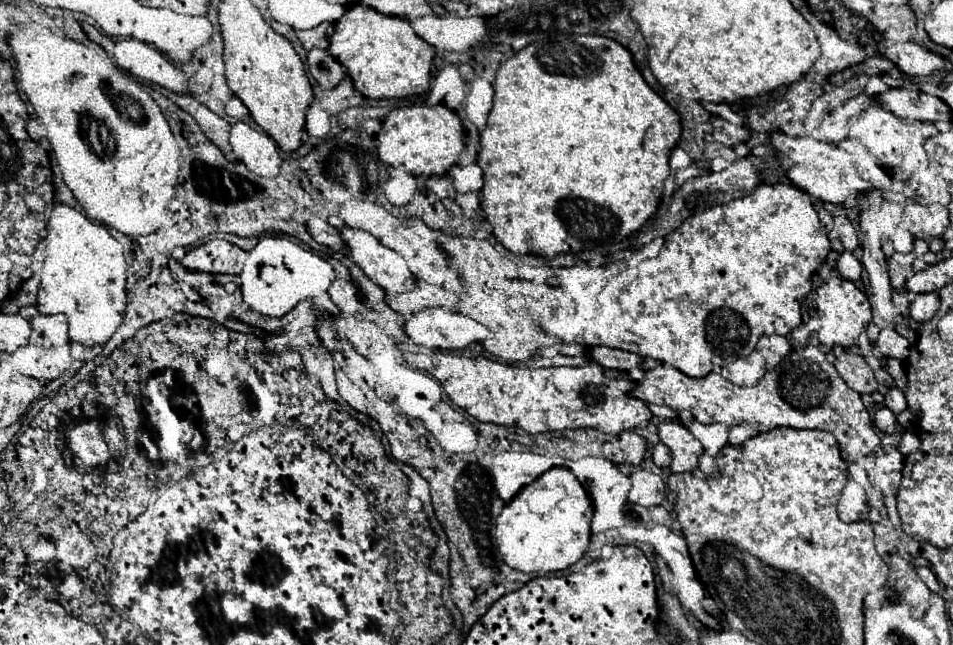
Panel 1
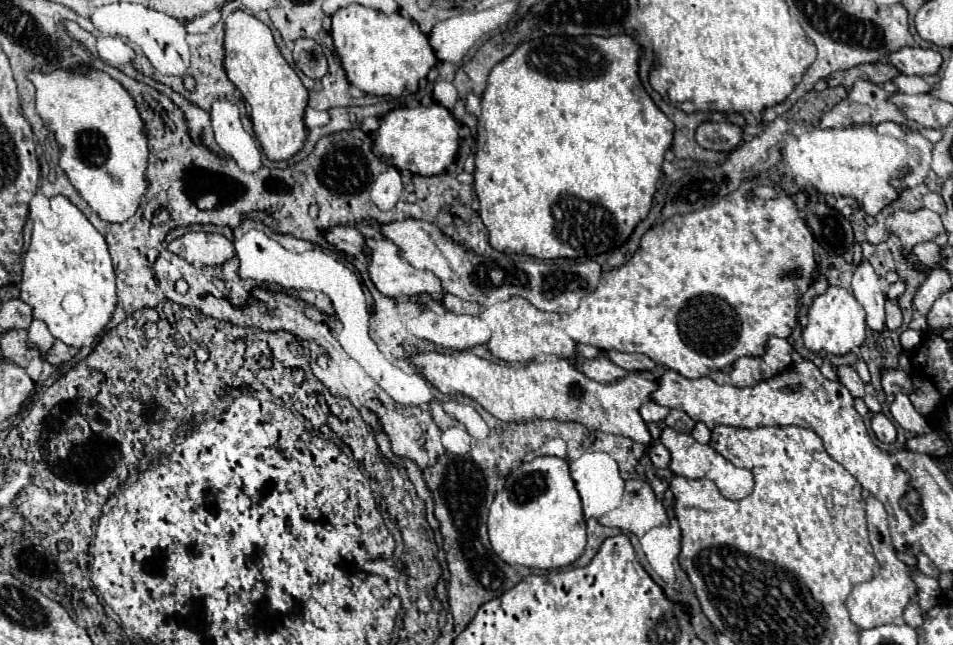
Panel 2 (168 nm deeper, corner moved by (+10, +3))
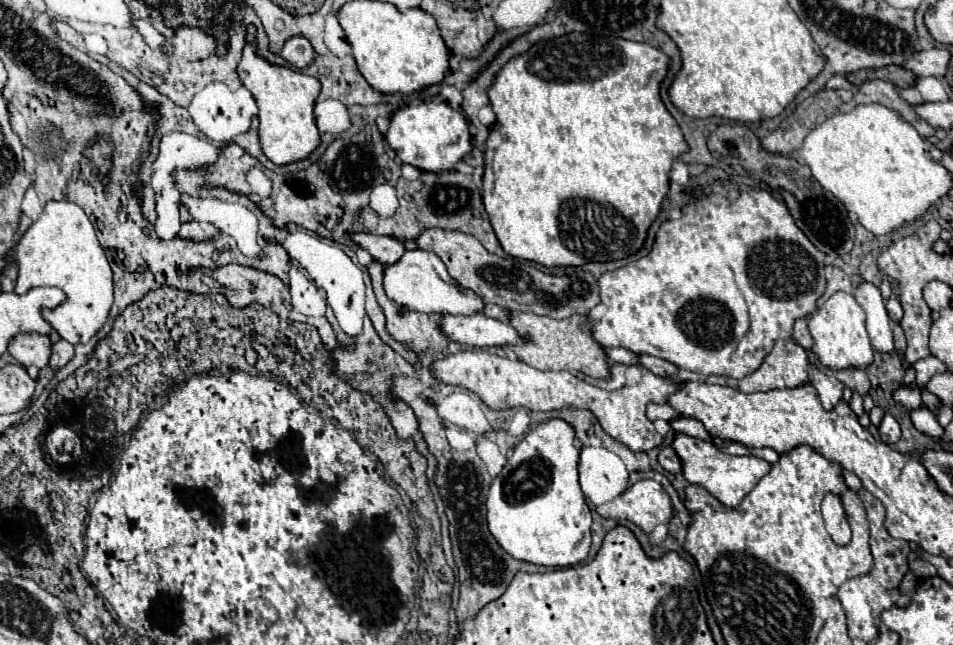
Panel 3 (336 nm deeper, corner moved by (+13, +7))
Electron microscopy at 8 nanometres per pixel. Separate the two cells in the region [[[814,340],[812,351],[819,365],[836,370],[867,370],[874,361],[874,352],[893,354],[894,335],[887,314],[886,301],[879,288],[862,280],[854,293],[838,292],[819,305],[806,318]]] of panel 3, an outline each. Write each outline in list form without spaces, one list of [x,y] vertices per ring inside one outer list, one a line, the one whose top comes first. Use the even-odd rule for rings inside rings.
[[[862,280],[860,284],[855,285],[852,295],[865,311],[866,331],[874,352],[893,354],[895,350],[892,322],[879,288]]]
[[[838,292],[806,318],[814,340],[812,351],[819,365],[836,370],[867,370],[874,361],[874,348],[866,331],[866,314],[850,293]]]

